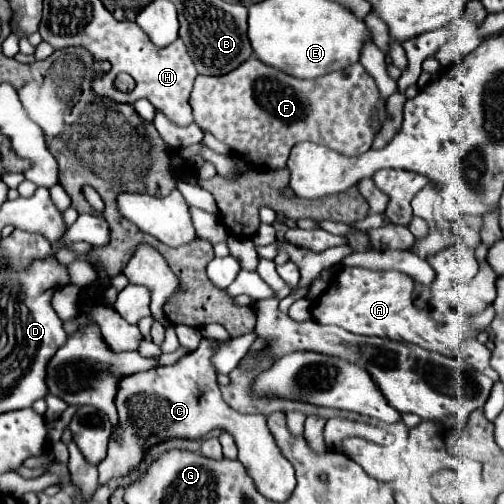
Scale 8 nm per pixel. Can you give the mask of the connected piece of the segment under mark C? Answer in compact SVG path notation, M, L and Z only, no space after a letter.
M201 339L199 347L187 353L181 361L165 367L155 367L151 371L133 373L123 377L117 387L115 407L119 411L119 433L117 439L111 437L107 457L97 465L99 483L113 477L123 477L135 467L143 453L165 439L185 437L201 439L211 429L225 429L233 433L239 447L239 461L247 467L261 495L271 501L285 501L295 489L293 465L281 455L275 439L267 427L267 417L262 414L241 414L231 409L223 399L217 383L217 371L211 363L219 341Z

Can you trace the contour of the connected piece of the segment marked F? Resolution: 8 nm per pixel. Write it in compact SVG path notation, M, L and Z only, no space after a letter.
M251 57L235 71L221 77L197 77L195 87L189 99L193 107L195 123L211 133L215 139L229 145L237 155L249 157L255 165L265 165L261 169L279 169L285 165L295 143L311 141L321 143L329 149L341 151L347 157L361 155L371 149L373 137L377 133L373 113L381 105L381 93L375 85L375 79L363 69L361 63L349 65L343 71L329 73L315 81L305 81L297 77L289 77L279 69L271 69L263 65L263 61Z

